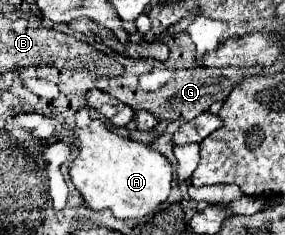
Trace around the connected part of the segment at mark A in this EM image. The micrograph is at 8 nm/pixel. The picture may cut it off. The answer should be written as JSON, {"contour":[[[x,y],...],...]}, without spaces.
{"contour":[[[98,119],[90,121],[88,127],[76,127],[74,135],[78,139],[78,155],[70,163],[70,181],[90,209],[112,209],[118,219],[142,219],[158,211],[170,195],[172,167],[166,157],[144,143],[118,137]]]}

